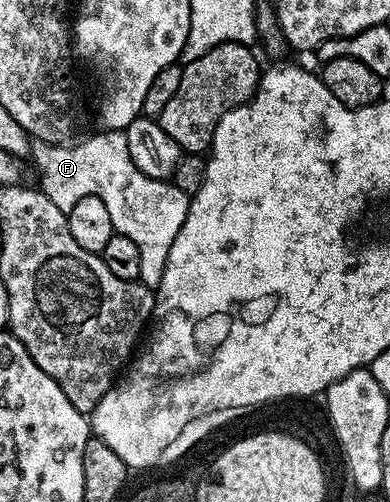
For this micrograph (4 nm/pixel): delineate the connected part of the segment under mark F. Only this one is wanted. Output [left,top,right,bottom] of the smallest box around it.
[30,130,191,288]

